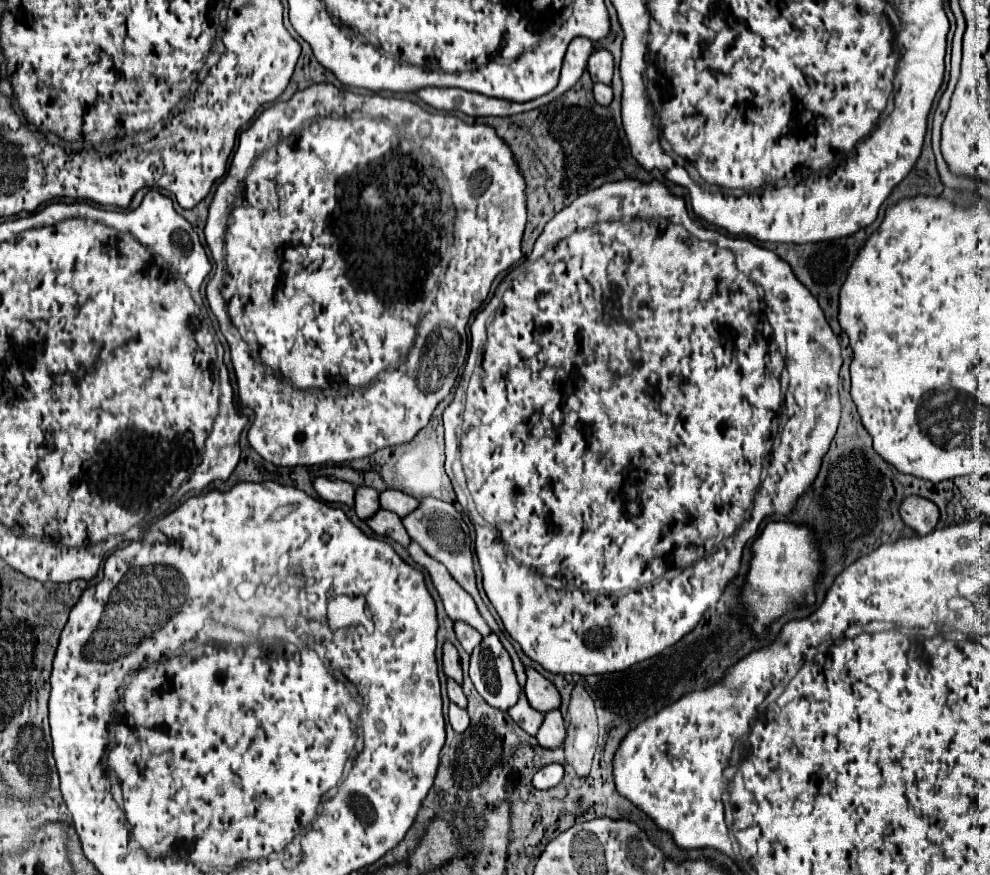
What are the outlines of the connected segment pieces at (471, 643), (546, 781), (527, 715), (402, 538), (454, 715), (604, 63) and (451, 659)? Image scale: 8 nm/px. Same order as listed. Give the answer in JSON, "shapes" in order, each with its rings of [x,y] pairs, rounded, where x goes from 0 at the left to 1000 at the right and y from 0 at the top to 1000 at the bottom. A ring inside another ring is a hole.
{"shapes":[[[[459,713],[459,722],[461,722],[467,741],[469,741],[473,747],[477,747],[477,743],[487,734],[485,722],[481,722],[479,718],[473,718],[471,713]]],[[[554,873],[539,885],[537,898],[541,903],[554,903],[554,901],[560,901],[568,891],[568,887],[570,887],[570,878],[566,873]]],[[[529,793],[525,795],[523,805],[513,811],[513,816],[515,816],[517,823],[519,823],[527,834],[531,834],[535,841],[541,841],[543,832],[547,830],[547,823],[549,823],[549,816],[541,814],[541,811],[533,805],[533,800],[531,800]]],[[[384,583],[380,590],[376,590],[376,594],[370,594],[370,599],[382,610],[382,613],[392,613],[396,617],[400,617],[402,622],[410,624],[416,619],[408,599],[406,599],[406,592],[398,585],[392,585],[392,583]]],[[[455,805],[455,811],[453,811],[453,823],[457,827],[457,832],[461,834],[461,839],[467,839],[473,830],[475,830],[475,821],[473,821],[473,814],[463,809],[461,805]]],[[[602,57],[594,69],[594,82],[600,94],[616,98],[618,91],[618,62],[614,57]]],[[[451,734],[448,736],[448,747],[446,747],[446,763],[448,763],[448,770],[457,777],[461,777],[463,782],[467,782],[467,761],[465,761],[465,750],[461,745],[461,741]]]]}

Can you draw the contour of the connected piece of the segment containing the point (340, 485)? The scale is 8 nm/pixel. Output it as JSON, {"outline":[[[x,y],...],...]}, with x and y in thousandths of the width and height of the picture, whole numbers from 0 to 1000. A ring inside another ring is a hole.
{"outline":[[[319,546],[317,549],[317,558],[319,562],[323,565],[325,571],[329,574],[345,574],[345,576],[352,576],[352,578],[358,578],[358,562],[360,562],[360,555],[354,553],[354,551],[347,551],[347,549],[339,549],[339,546]]]}

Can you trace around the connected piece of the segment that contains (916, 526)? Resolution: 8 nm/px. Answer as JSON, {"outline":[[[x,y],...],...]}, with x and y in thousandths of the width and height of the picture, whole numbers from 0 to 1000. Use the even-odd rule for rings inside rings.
{"outline":[[[917,567],[909,576],[909,590],[915,601],[919,601],[925,610],[937,610],[947,599],[947,581],[943,574],[931,567]]]}

